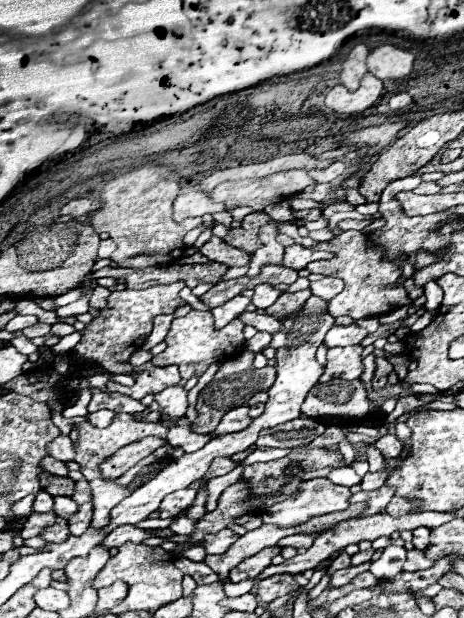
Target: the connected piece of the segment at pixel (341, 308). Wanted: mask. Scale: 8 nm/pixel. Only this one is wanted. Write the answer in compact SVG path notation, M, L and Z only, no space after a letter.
M346 230L336 234L328 242L314 242L310 248L322 248L334 252L332 260L322 260L322 262L312 262L308 266L310 272L318 274L328 274L344 280L344 290L340 296L332 298L328 304L328 312L332 316L342 316L348 314L352 320L358 318L368 318L368 316L380 316L390 310L396 310L400 306L410 306L412 300L408 298L408 292L402 286L396 286L396 280L400 276L400 268L394 262L384 262L382 260L382 250L380 248L370 248L368 240L362 232L356 230Z

